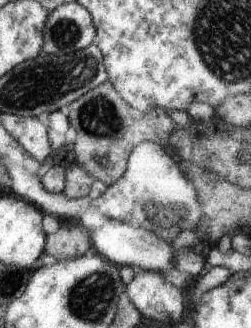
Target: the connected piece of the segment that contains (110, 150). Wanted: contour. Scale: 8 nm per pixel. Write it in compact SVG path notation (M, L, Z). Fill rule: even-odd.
M109 81L87 91L67 106L68 121L75 128L73 153L76 165L89 171L95 180L102 181L108 187L126 174L131 151L139 143L149 141L168 148L171 133L175 131L176 123L165 109L153 107L148 112L139 112L131 108Z

